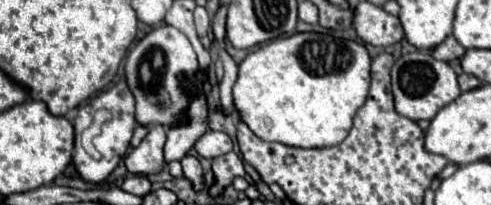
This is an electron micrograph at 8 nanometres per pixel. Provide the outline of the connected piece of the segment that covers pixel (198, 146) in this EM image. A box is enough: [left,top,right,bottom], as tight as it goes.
[194,130,232,158]

